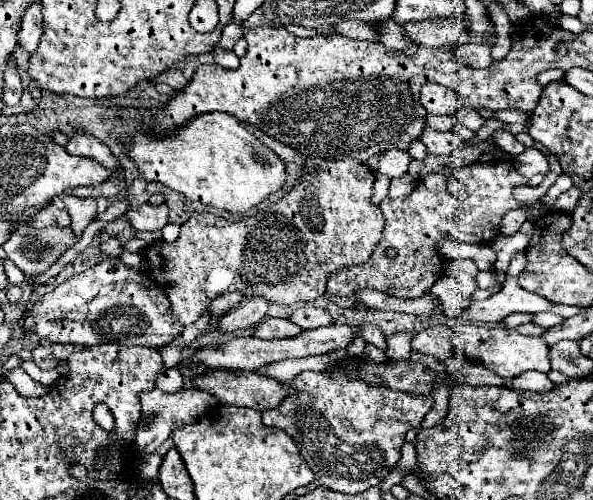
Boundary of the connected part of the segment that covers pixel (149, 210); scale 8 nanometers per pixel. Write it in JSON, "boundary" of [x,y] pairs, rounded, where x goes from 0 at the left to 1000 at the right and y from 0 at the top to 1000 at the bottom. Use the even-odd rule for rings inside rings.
{"boundary":[[[275,402],[272,410],[241,406],[234,418],[224,418],[214,426],[214,438],[221,442],[224,458],[234,462],[265,462],[275,450],[285,446],[285,414]]]}

